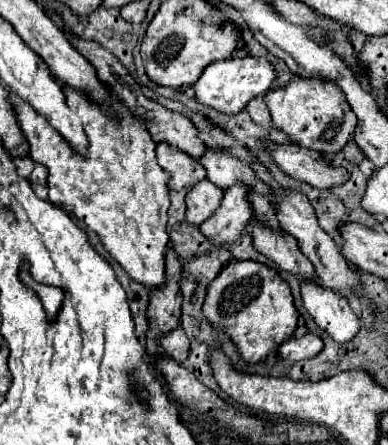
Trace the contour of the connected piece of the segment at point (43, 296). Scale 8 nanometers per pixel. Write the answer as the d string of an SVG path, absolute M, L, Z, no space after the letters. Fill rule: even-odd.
M22 268L22 280L24 280L30 288L34 288L34 290L38 292L38 296L40 296L40 300L42 300L42 304L44 304L44 308L46 308L48 316L54 316L54 314L58 312L60 304L62 304L62 294L58 292L58 288L44 286L44 284L40 286L40 284L32 282L32 278L28 276L28 270L26 270L26 268Z

